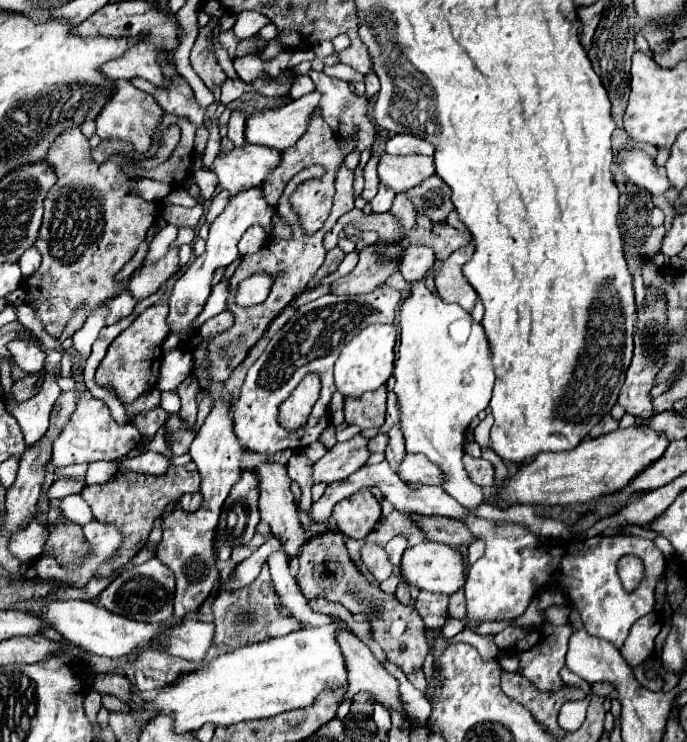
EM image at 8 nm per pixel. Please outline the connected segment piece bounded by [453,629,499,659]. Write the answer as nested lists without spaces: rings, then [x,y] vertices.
[[[467,629],[467,631],[459,633],[459,635],[455,635],[453,641],[465,641],[465,643],[475,645],[477,651],[479,651],[479,655],[483,659],[495,659],[495,657],[499,657],[499,649],[495,645],[495,637],[493,635],[479,635],[473,629]]]

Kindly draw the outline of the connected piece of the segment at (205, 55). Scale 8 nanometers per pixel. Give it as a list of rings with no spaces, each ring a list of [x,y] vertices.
[[[209,23],[199,29],[199,39],[195,41],[191,49],[191,67],[193,71],[203,79],[203,83],[213,91],[215,101],[219,101],[221,95],[221,85],[227,79],[223,69],[217,63],[215,57],[215,47],[209,47]]]

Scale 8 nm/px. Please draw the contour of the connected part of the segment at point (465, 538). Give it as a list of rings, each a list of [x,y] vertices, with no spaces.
[[[413,515],[413,519],[419,521],[429,541],[439,541],[449,547],[461,547],[479,541],[479,537],[471,533],[465,521],[455,521],[449,517],[421,517],[421,515]]]

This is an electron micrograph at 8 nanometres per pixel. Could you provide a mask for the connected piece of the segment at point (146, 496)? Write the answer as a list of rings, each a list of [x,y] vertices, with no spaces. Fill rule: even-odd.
[[[189,463],[185,467],[171,467],[163,477],[151,477],[143,473],[115,473],[113,481],[109,479],[103,485],[85,485],[87,489],[83,489],[81,495],[93,497],[93,517],[97,521],[109,521],[117,525],[121,533],[125,533],[125,549],[121,549],[121,557],[115,557],[113,561],[109,561],[109,565],[101,565],[97,571],[99,577],[107,577],[115,573],[121,565],[129,563],[129,559],[145,545],[151,533],[153,519],[163,515],[163,509],[167,507],[167,503],[179,499],[185,493],[199,491],[201,477],[195,471],[197,467]]]

